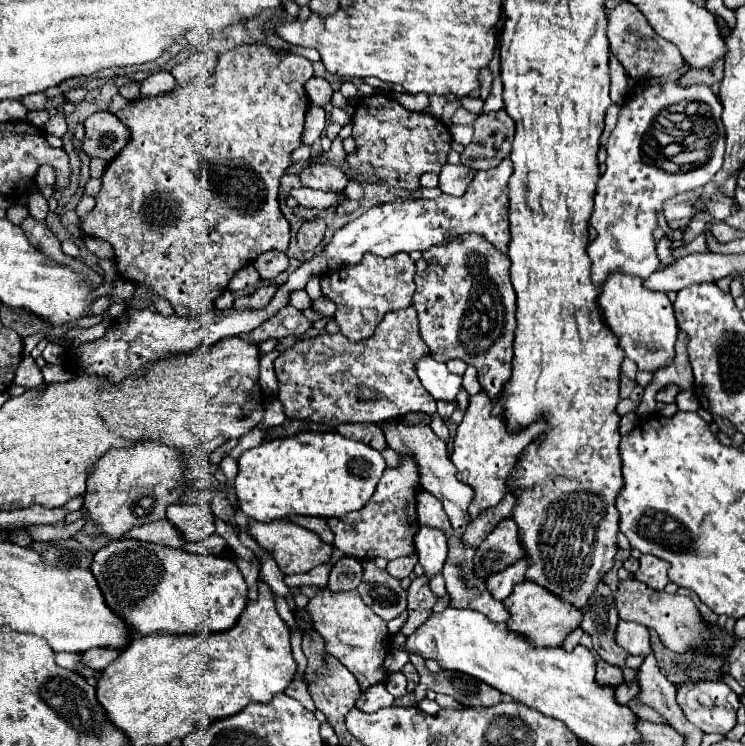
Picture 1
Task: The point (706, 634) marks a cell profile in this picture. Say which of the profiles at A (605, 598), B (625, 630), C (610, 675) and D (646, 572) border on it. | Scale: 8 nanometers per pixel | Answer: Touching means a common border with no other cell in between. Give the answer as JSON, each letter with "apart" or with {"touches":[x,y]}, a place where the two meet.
{"A":{"touches":[616,608]},"B":{"touches":[638,623]},"C":"apart","D":{"touches":[646,584]}}

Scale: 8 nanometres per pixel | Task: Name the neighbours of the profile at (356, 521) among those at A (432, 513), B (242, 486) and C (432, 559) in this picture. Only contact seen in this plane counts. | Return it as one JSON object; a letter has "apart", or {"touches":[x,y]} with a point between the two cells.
{"A":{"touches":[415,508]},"B":{"touches":[365,505]},"C":{"touches":[413,539]}}

